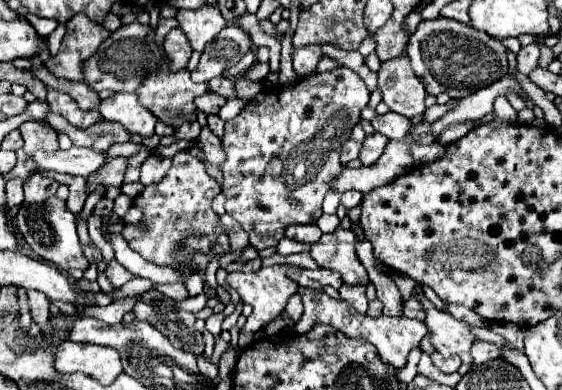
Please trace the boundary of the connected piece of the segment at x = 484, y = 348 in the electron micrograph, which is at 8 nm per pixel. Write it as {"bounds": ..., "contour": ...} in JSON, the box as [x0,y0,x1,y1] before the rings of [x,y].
{"bounds":[471,341,501,365],"contour":[[[475,341],[471,355],[475,359],[477,365],[491,361],[491,359],[499,359],[501,357],[501,347],[497,347],[495,343],[487,343],[487,341]]]}

